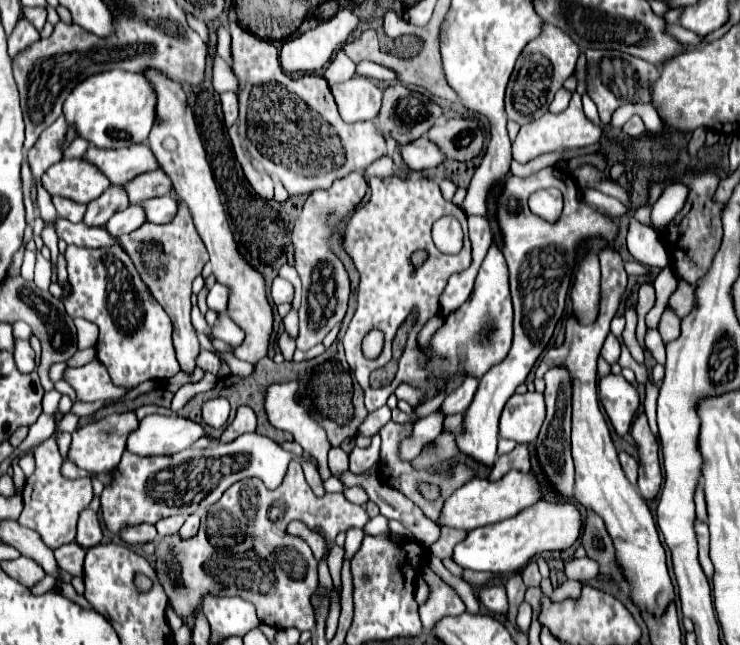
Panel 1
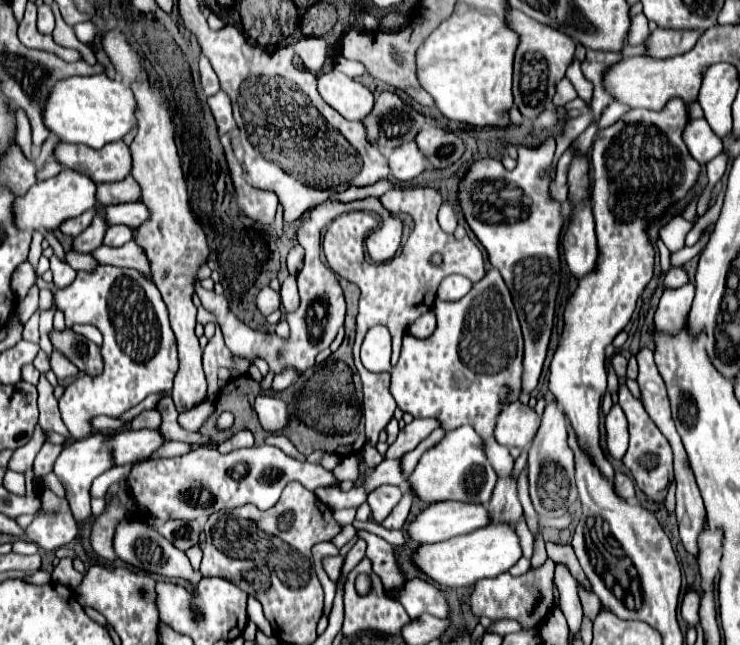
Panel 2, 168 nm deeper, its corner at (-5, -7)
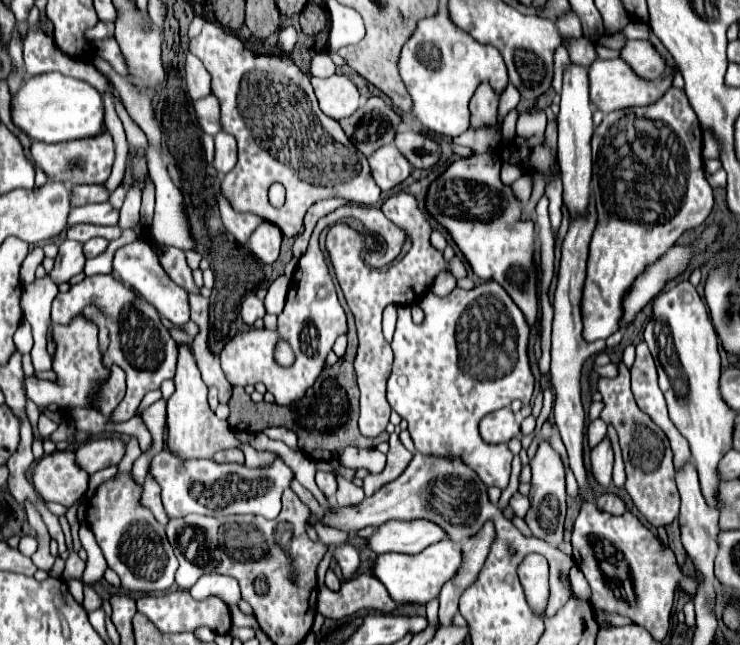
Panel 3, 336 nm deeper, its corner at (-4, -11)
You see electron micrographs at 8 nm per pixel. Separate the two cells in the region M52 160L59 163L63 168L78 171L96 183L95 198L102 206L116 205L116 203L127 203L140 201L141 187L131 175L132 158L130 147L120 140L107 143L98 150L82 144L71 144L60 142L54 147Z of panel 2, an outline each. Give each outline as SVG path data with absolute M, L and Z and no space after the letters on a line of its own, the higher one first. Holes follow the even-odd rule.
M120 140L98 150L82 144L60 142L54 147L52 160L63 168L78 171L94 183L122 181L131 174L130 147Z
M132 175L122 181L96 183L95 198L102 206L140 201L141 187Z

